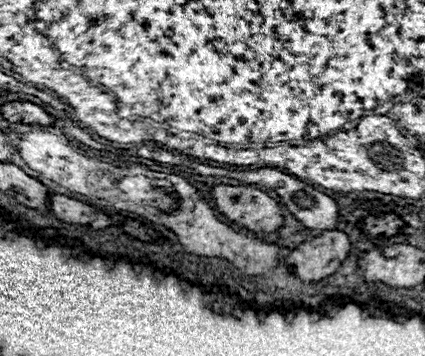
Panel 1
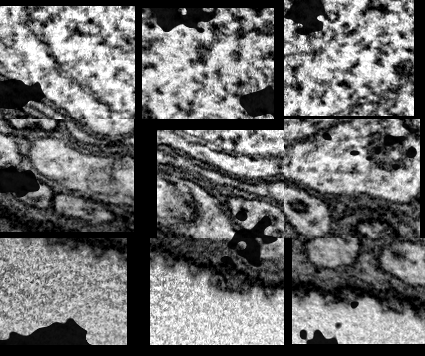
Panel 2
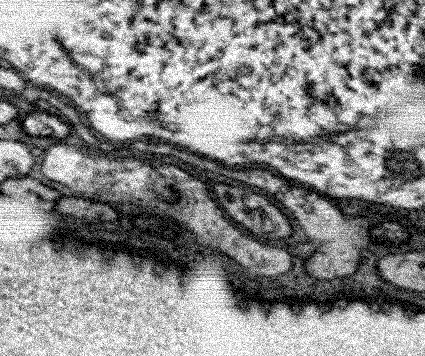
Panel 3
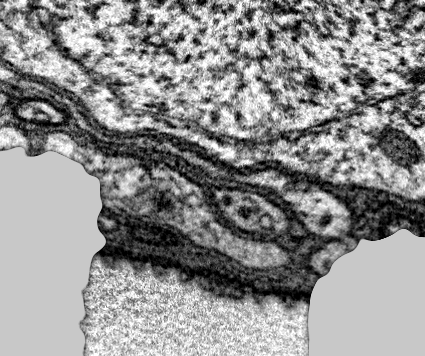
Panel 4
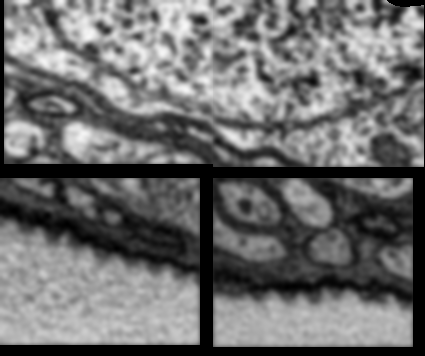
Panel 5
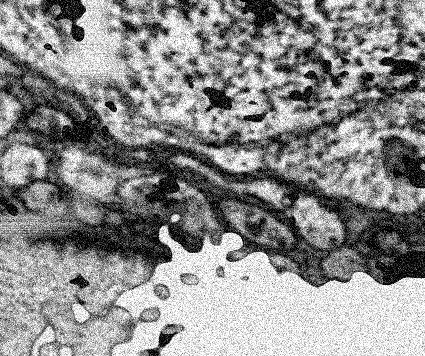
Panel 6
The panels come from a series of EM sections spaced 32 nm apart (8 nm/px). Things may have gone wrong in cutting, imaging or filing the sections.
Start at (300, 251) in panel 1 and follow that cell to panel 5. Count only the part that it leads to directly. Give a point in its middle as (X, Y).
(336, 247)

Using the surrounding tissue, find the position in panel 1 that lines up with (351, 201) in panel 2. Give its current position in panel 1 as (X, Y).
(362, 198)

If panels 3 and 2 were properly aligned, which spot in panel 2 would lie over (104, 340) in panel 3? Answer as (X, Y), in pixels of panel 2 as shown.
(91, 325)

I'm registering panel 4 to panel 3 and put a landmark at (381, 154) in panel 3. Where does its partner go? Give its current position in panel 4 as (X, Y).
(372, 133)

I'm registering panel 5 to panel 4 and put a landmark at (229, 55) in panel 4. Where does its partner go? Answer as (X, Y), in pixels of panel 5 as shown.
(228, 53)

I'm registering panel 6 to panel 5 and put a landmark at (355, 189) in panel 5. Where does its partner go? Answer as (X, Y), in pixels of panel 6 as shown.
(365, 202)

